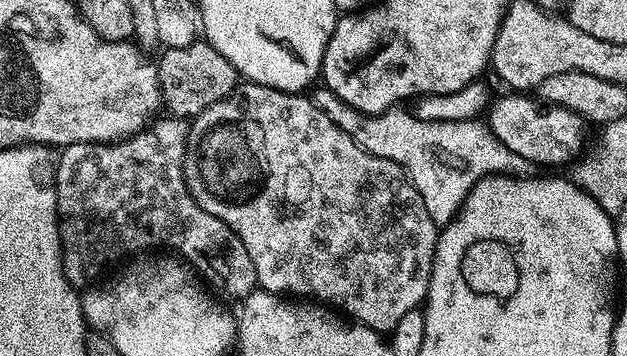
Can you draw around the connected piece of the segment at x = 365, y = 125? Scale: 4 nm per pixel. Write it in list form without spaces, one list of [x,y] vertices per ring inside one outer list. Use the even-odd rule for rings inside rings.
[[[326,86],[316,87],[309,99],[365,150],[401,165],[411,185],[421,196],[427,196],[425,210],[429,210],[429,218],[433,218],[436,226],[449,223],[459,213],[469,190],[487,176],[527,178],[532,175],[531,163],[521,158],[521,154],[513,154],[513,150],[502,144],[486,123],[478,119],[425,122],[417,118],[414,111],[402,112],[404,109],[399,106],[380,116],[366,116],[341,102]]]

